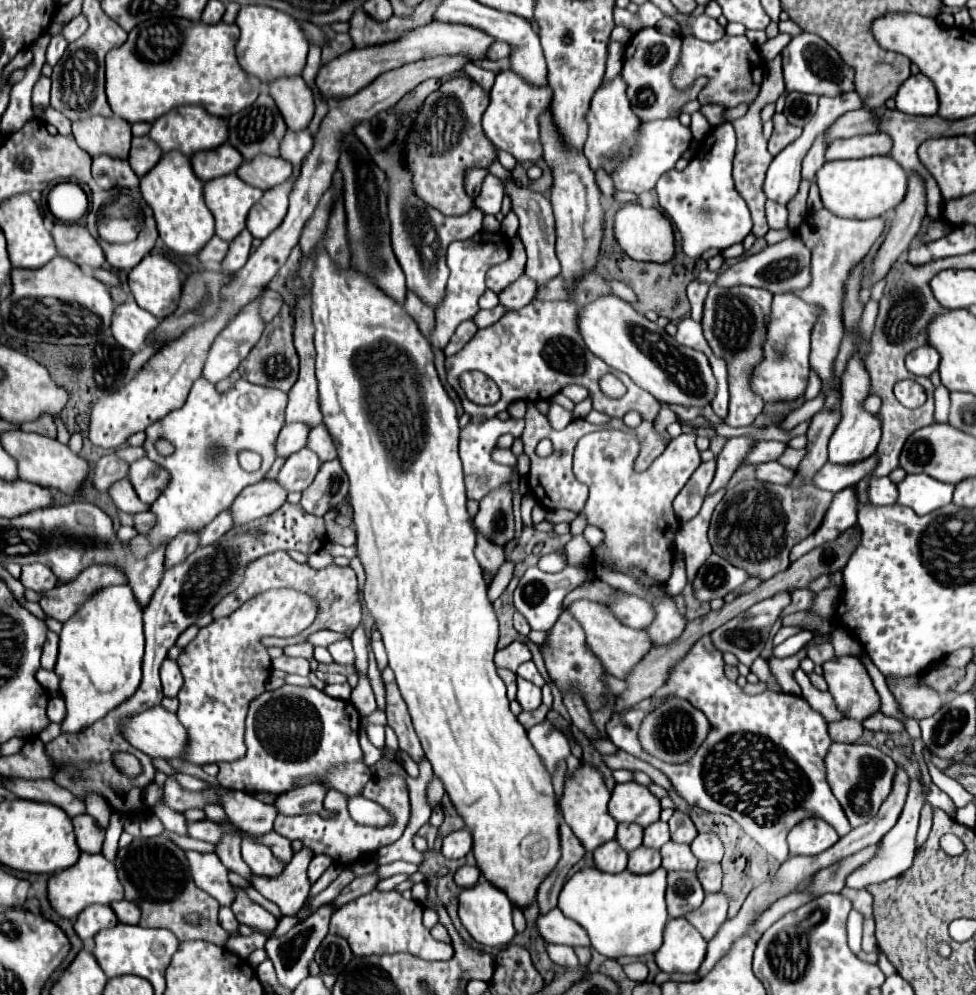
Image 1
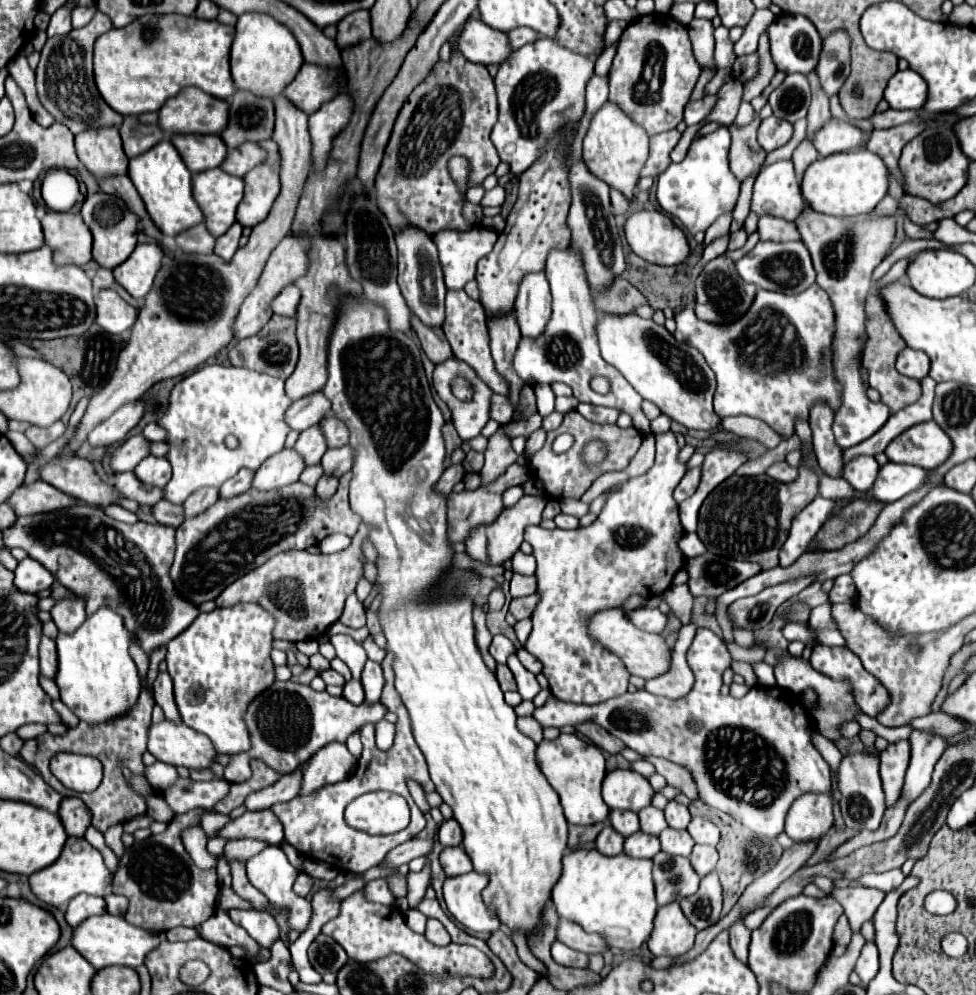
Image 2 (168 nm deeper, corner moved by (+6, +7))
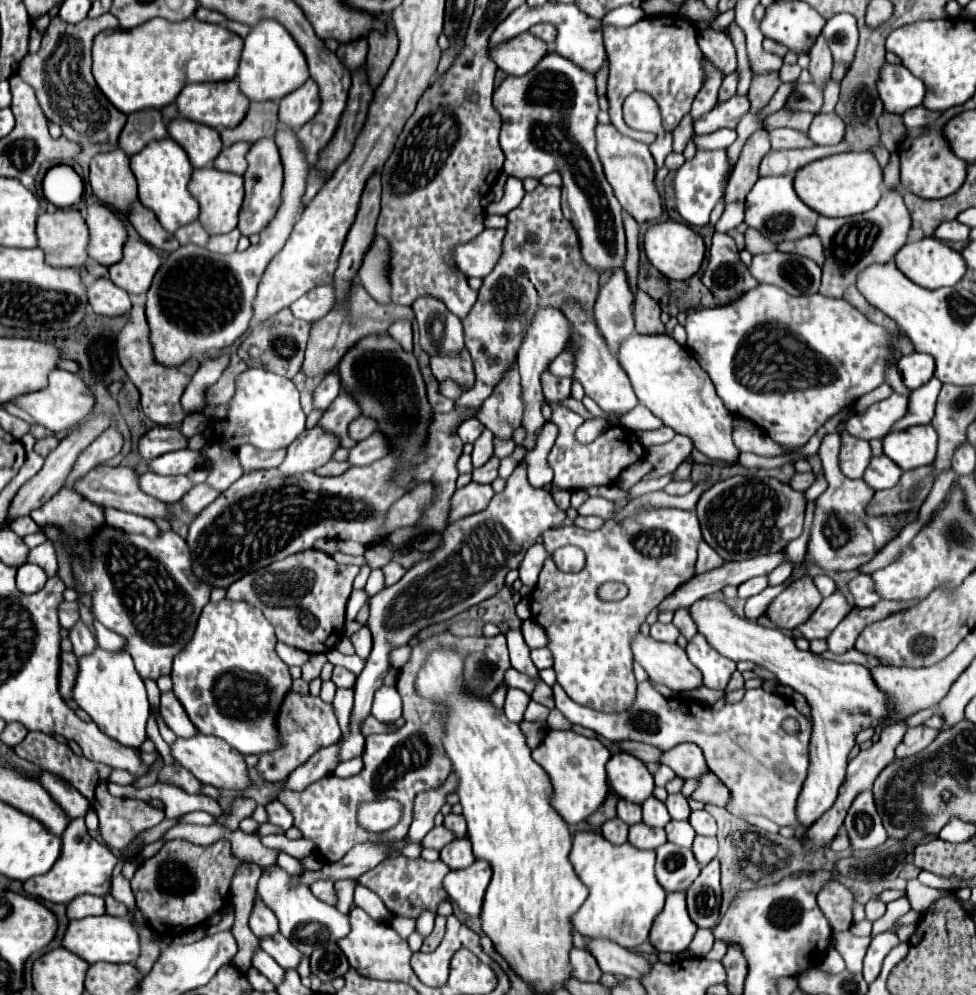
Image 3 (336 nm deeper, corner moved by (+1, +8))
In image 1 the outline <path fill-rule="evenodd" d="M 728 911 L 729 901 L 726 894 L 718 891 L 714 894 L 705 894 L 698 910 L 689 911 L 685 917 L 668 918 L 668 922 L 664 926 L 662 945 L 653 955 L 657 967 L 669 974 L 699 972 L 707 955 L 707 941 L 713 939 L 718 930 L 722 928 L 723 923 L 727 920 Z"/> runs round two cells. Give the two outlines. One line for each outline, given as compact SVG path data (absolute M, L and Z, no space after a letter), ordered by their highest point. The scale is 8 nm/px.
M718 891L714 894L705 894L705 898L698 910L689 911L685 916L691 926L697 929L699 935L710 941L722 928L727 920L729 901L724 892Z
M685 917L668 918L662 945L653 955L661 971L669 974L699 972L706 955L707 942Z

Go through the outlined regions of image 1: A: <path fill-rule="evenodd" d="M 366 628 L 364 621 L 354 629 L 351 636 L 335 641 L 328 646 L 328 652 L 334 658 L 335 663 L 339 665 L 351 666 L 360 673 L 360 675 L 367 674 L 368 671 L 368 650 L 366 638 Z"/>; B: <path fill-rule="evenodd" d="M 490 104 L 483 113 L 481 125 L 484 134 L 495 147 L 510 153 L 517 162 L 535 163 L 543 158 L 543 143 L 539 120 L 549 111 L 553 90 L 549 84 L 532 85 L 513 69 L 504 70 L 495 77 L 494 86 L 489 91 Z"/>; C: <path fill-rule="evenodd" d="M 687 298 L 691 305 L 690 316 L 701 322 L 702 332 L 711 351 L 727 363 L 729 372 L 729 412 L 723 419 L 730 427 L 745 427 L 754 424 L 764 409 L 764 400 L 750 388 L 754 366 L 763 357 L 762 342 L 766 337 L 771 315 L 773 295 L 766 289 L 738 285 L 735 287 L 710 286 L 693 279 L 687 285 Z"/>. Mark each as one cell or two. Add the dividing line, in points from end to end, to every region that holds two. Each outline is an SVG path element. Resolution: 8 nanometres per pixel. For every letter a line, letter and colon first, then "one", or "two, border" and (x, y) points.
A: two, border (349, 637), (354, 653), (356, 668)
B: one
C: two, border (710, 286), (703, 300), (701, 321)

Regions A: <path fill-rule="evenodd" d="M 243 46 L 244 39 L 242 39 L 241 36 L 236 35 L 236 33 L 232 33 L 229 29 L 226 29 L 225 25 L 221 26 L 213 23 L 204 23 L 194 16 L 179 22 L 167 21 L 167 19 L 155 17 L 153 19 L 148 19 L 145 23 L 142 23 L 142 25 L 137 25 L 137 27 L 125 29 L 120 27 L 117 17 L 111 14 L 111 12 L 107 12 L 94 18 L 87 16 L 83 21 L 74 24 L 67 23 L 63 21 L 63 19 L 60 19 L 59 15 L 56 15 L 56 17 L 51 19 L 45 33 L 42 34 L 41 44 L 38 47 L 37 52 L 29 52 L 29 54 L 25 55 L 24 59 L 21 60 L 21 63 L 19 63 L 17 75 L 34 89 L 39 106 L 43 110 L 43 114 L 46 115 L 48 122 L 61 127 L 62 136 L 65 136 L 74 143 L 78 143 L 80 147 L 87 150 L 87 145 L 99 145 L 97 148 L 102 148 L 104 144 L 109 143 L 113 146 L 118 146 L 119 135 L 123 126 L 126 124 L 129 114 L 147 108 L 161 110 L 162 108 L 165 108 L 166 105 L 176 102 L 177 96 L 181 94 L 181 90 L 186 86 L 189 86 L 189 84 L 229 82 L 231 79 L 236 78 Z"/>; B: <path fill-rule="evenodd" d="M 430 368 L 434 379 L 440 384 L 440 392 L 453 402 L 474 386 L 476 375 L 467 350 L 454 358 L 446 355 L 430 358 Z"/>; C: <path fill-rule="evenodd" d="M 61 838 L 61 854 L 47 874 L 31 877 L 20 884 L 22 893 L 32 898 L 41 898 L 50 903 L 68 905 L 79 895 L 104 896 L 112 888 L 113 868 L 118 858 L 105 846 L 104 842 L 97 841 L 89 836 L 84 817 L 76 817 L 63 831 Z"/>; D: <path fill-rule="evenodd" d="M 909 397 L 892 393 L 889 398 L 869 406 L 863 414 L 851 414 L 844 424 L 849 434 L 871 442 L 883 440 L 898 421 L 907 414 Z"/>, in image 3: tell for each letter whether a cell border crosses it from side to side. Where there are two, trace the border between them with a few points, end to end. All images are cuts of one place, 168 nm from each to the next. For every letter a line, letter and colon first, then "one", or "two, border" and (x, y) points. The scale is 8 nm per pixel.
A: two, border (119, 27), (105, 28), (92, 40), (91, 74), (100, 91), (117, 108), (128, 115)
B: two, border (440, 384), (443, 381), (453, 381), (464, 391)
C: one
D: one

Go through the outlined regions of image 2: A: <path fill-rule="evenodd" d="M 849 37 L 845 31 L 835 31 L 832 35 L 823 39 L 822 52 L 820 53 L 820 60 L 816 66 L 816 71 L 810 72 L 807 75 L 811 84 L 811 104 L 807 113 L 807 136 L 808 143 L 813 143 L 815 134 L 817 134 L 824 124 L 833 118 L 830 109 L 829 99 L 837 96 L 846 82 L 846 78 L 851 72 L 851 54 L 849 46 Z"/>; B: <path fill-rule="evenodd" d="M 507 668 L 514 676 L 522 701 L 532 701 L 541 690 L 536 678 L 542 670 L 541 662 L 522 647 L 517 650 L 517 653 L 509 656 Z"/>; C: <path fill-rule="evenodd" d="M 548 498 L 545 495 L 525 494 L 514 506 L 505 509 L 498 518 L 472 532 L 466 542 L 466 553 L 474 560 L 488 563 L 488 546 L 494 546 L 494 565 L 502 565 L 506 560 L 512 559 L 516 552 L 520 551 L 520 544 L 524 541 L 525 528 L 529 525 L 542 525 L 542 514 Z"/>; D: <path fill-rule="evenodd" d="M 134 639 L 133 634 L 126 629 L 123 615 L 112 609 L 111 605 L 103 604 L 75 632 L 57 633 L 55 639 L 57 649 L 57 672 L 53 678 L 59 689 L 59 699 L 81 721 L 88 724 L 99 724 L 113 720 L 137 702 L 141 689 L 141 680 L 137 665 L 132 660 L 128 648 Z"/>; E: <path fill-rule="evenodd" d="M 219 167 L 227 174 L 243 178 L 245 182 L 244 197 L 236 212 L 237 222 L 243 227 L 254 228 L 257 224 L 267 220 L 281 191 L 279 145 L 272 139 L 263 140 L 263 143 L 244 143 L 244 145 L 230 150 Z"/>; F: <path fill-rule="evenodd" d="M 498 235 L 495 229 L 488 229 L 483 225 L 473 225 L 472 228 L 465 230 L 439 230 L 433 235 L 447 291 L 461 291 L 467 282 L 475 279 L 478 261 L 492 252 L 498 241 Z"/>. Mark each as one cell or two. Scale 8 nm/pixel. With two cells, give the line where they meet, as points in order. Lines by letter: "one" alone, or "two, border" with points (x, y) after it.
A: two, border (815, 71), (819, 87), (828, 99)
B: two, border (517, 653), (519, 661), (535, 675)
C: one
D: one
E: two, border (260, 143), (267, 152), (266, 160), (242, 177)
F: one

